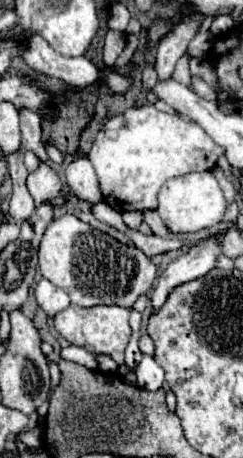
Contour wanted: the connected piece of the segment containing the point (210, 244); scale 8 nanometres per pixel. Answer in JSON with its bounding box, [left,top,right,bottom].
[150,234,224,314]

